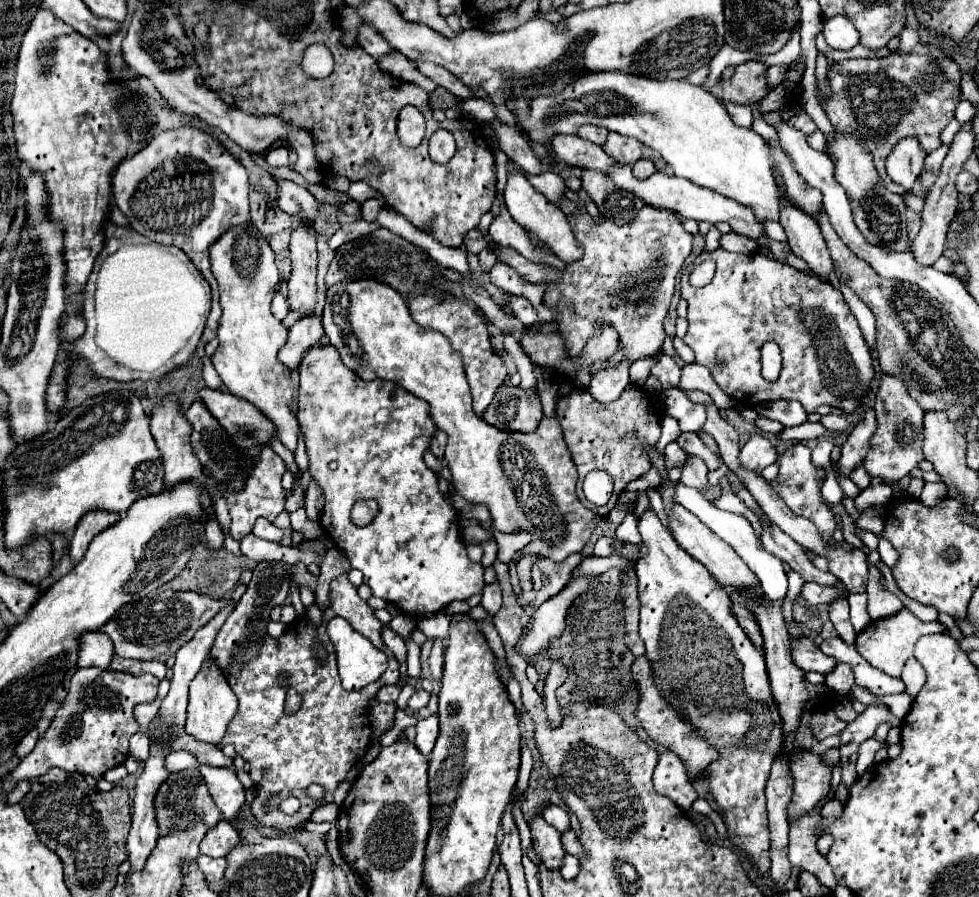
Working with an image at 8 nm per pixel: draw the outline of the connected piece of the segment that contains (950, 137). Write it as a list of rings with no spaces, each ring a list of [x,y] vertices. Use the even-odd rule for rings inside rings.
[[[954,119],[954,121],[950,121],[946,127],[944,127],[944,131],[942,131],[942,143],[944,145],[950,145],[952,141],[954,141],[954,137],[956,137],[956,133],[962,129],[962,123],[958,121],[958,119]]]

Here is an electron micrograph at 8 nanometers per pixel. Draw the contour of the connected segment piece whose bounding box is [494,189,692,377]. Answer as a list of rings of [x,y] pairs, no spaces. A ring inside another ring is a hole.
[[[580,189],[576,195],[580,201],[576,203],[574,213],[568,215],[568,221],[576,241],[584,249],[582,259],[566,263],[566,267],[558,271],[526,261],[512,247],[494,247],[494,253],[500,263],[516,269],[528,283],[558,283],[546,289],[542,303],[556,311],[552,321],[558,325],[558,333],[566,339],[570,357],[578,357],[578,353],[582,353],[582,347],[594,335],[594,325],[598,321],[606,321],[618,329],[622,345],[618,345],[618,353],[614,353],[614,357],[594,363],[594,369],[590,369],[590,377],[594,377],[604,369],[618,367],[622,361],[634,363],[638,359],[660,355],[666,339],[662,321],[674,295],[676,275],[692,251],[692,233],[682,227],[680,217],[674,211],[652,205],[644,205],[638,217],[622,227],[616,227],[616,223],[604,217],[594,221],[586,211],[588,193]]]

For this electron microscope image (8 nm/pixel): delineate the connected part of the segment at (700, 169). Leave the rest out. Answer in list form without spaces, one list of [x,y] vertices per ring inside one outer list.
[[[630,73],[586,75],[554,97],[536,97],[530,103],[516,99],[514,113],[522,131],[546,145],[554,133],[576,133],[576,129],[586,123],[634,137],[658,151],[674,175],[740,201],[740,205],[746,205],[758,215],[762,225],[766,221],[780,221],[782,201],[804,209],[804,213],[814,219],[818,219],[822,211],[822,193],[812,189],[804,177],[796,173],[794,163],[778,145],[764,141],[764,137],[752,129],[736,125],[726,107],[712,93],[684,79],[658,81]]]

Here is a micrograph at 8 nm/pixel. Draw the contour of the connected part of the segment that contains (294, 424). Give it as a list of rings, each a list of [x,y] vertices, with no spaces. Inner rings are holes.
[[[248,223],[226,231],[210,247],[212,273],[220,287],[222,317],[218,327],[218,349],[212,363],[228,391],[250,401],[276,427],[276,437],[290,451],[298,443],[298,421],[290,409],[294,401],[294,375],[278,361],[278,351],[288,339],[288,329],[270,311],[270,301],[278,287],[278,269],[268,241]]]

